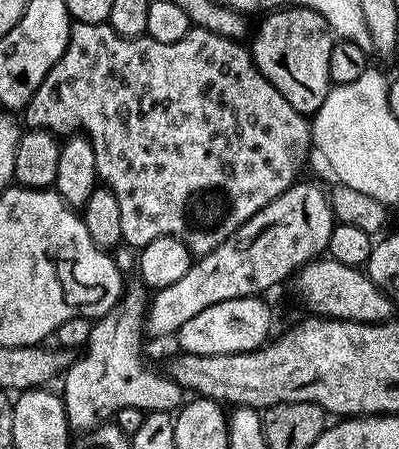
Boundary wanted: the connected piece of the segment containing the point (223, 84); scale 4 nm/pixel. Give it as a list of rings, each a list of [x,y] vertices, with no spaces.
[[[74,22],[70,27],[70,43],[64,52],[64,56],[60,56],[60,60],[56,60],[56,64],[52,68],[52,72],[48,72],[48,76],[44,76],[44,80],[40,84],[40,88],[36,88],[36,92],[32,96],[32,100],[24,111],[26,117],[26,126],[32,130],[48,130],[55,136],[70,136],[75,132],[81,131],[85,137],[90,139],[92,144],[92,152],[96,152],[96,172],[98,173],[99,183],[105,189],[112,192],[112,196],[116,196],[116,204],[120,204],[120,232],[122,233],[122,242],[125,245],[134,246],[133,248],[141,248],[147,246],[152,240],[157,238],[169,238],[171,236],[180,239],[187,248],[190,249],[191,255],[201,256],[212,252],[220,244],[224,244],[224,240],[234,237],[234,233],[241,228],[241,226],[248,221],[252,216],[256,216],[256,212],[260,212],[260,208],[264,208],[272,200],[276,200],[276,196],[280,196],[294,185],[298,169],[302,166],[302,161],[306,158],[306,153],[312,150],[311,141],[311,123],[308,121],[307,115],[296,112],[296,108],[292,108],[292,104],[288,104],[288,100],[284,100],[284,96],[280,96],[280,92],[270,83],[270,81],[260,73],[257,66],[254,65],[253,57],[245,45],[241,41],[225,38],[224,36],[216,36],[207,30],[199,30],[191,28],[187,34],[178,43],[157,43],[156,40],[143,36],[140,38],[125,38],[120,36],[113,30],[106,22]]]

